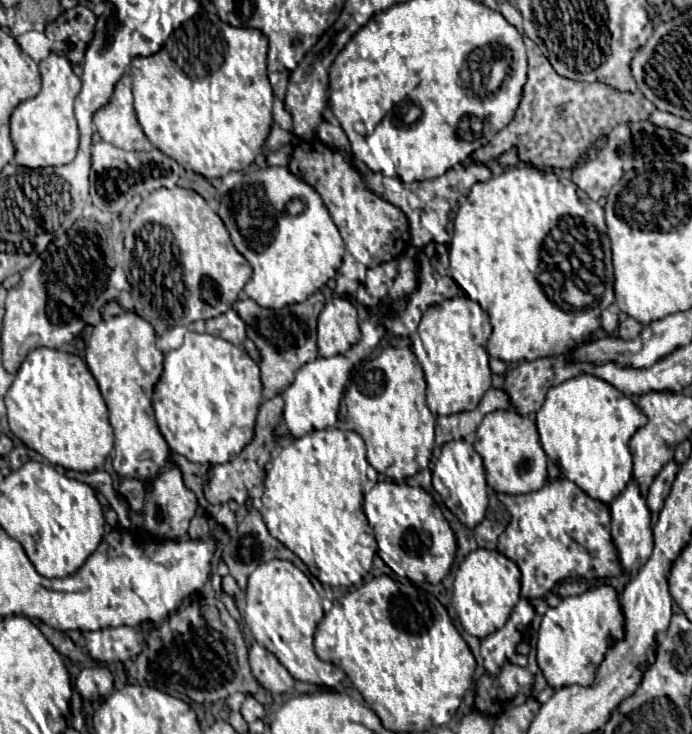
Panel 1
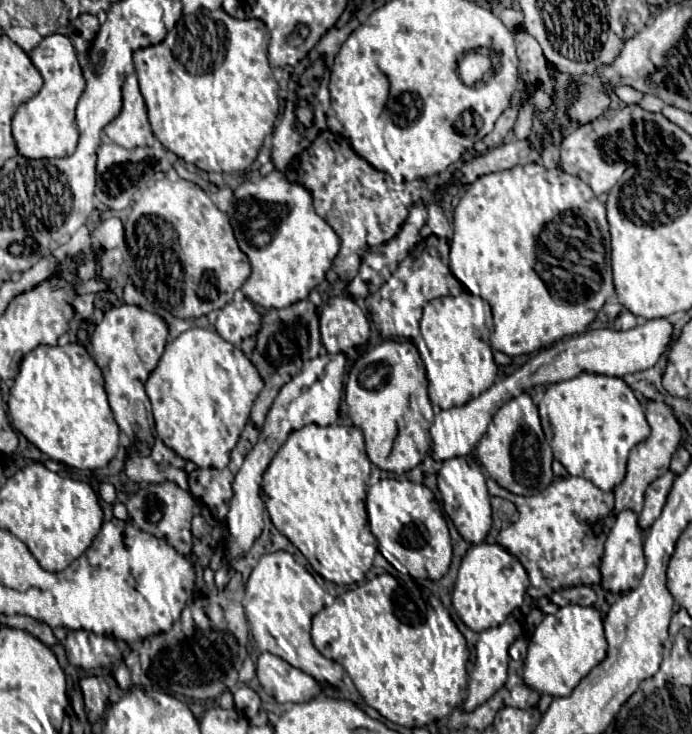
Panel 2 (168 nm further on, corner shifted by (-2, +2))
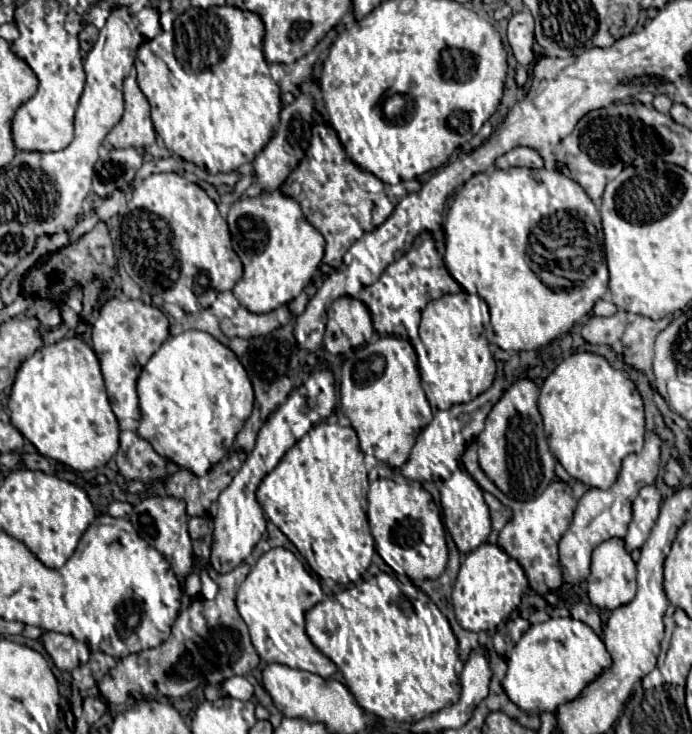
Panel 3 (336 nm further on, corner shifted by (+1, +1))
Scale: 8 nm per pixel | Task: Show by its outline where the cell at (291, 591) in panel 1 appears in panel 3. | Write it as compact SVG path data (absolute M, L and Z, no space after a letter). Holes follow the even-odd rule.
M272 548L258 558L256 566L242 582L236 596L236 606L250 630L252 644L262 660L266 660L268 664L276 662L318 674L322 678L330 678L336 672L336 664L310 642L305 632L306 610L324 598L320 582L310 576L304 564L290 550Z

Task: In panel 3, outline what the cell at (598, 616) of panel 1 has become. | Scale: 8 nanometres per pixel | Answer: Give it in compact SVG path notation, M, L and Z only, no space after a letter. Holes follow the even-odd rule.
M550 618L530 626L508 656L508 670L502 688L508 698L526 714L556 712L560 704L572 702L610 666L604 642L590 626L574 618Z

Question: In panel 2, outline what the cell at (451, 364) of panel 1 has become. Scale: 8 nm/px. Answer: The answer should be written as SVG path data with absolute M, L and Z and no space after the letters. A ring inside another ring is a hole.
M467 290L457 297L441 297L425 305L420 321L423 341L418 342L417 349L425 365L429 399L433 405L441 409L465 405L495 383L497 365L491 347L475 335L475 331L493 330L490 305Z

